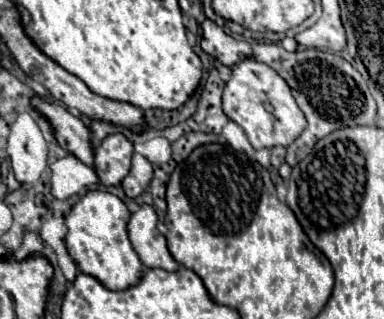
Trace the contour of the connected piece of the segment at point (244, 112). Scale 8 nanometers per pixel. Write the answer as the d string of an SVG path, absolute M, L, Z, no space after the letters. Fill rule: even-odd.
M246 59L234 67L232 77L224 87L222 103L226 117L244 129L254 149L270 149L276 145L288 147L306 127L306 119L298 109L288 83L274 69L254 59Z

